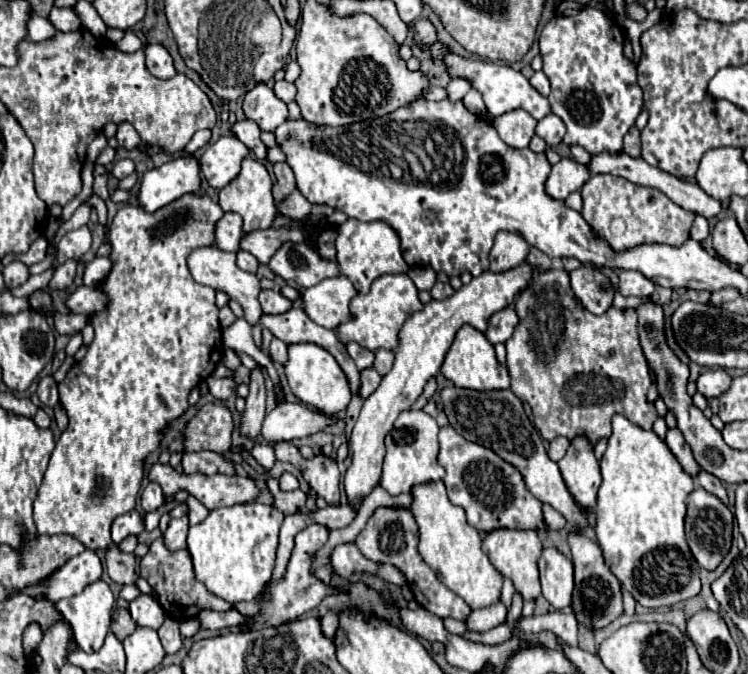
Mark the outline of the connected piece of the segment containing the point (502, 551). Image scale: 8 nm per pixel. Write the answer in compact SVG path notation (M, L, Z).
M510 529L490 531L482 541L482 551L488 555L494 569L498 569L504 577L512 579L516 591L522 595L524 601L536 601L540 597L538 559L542 555L542 543L536 531L510 531Z

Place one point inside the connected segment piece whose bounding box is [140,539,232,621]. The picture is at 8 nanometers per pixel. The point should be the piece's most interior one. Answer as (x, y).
(170, 574)

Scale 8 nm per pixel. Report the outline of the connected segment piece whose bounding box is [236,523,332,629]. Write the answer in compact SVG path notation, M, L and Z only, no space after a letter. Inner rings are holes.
M310 525L306 529L302 529L298 535L296 535L296 545L294 545L294 551L292 551L292 557L290 557L290 563L286 567L286 575L282 581L270 585L270 593L272 593L272 599L266 601L266 603L260 603L260 599L254 599L250 603L238 603L236 609L248 617L252 617L252 623L250 627L252 629L262 629L266 625L282 625L290 619L296 619L300 617L302 613L314 609L328 593L332 593L330 587L326 587L322 581L318 581L316 577L310 575L310 563L312 563L312 555L326 543L328 539L328 529L324 525Z

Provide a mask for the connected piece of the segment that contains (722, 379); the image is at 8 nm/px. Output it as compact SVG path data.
M708 369L696 379L696 391L702 393L708 401L712 397L720 397L722 393L726 393L730 385L732 385L732 377L724 369L714 369L714 371Z

